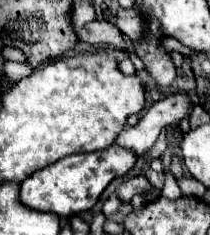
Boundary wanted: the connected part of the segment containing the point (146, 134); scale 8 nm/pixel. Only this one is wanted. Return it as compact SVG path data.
M184 91L172 93L160 101L156 101L136 125L126 125L122 133L118 133L116 137L116 145L130 149L136 157L148 153L160 131L168 125L180 123L186 113L188 113L188 105L190 105L190 97Z

